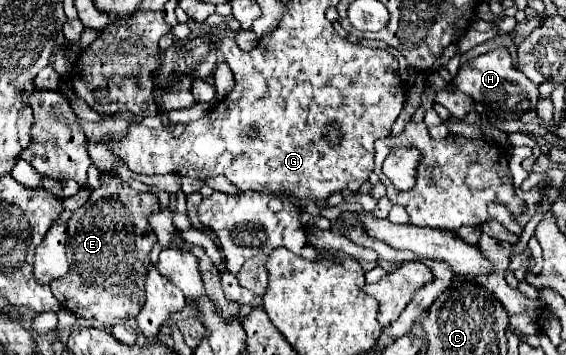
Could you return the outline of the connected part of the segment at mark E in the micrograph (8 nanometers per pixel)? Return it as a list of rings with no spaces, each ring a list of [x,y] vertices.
[[[102,173],[102,185],[92,189],[88,203],[76,209],[68,221],[68,241],[66,253],[70,271],[64,279],[49,284],[52,293],[60,301],[64,309],[74,313],[80,319],[96,319],[104,325],[114,325],[118,319],[136,317],[144,303],[144,275],[150,265],[150,249],[156,243],[156,235],[152,235],[152,227],[148,217],[160,209],[156,195],[149,192],[138,192],[128,183],[124,183],[116,173]]]

